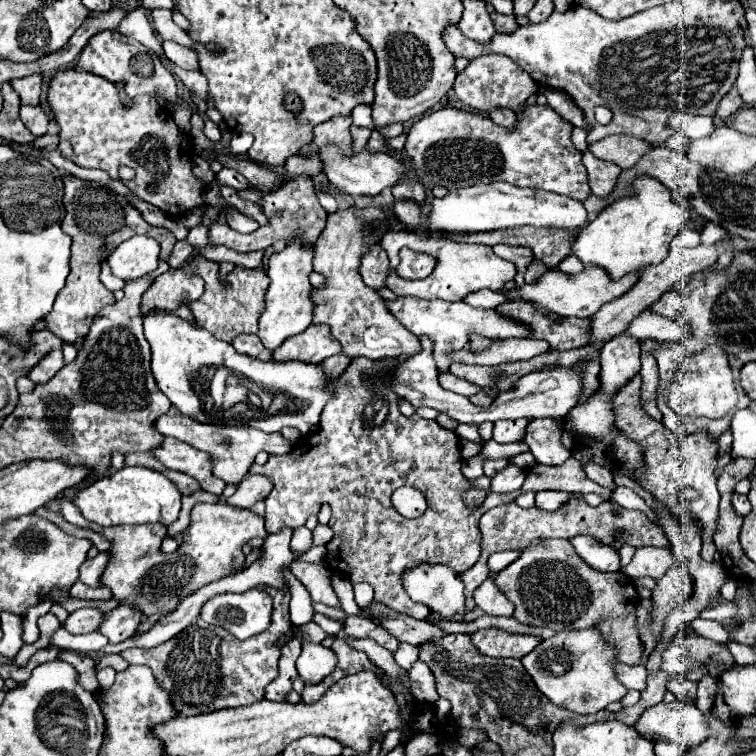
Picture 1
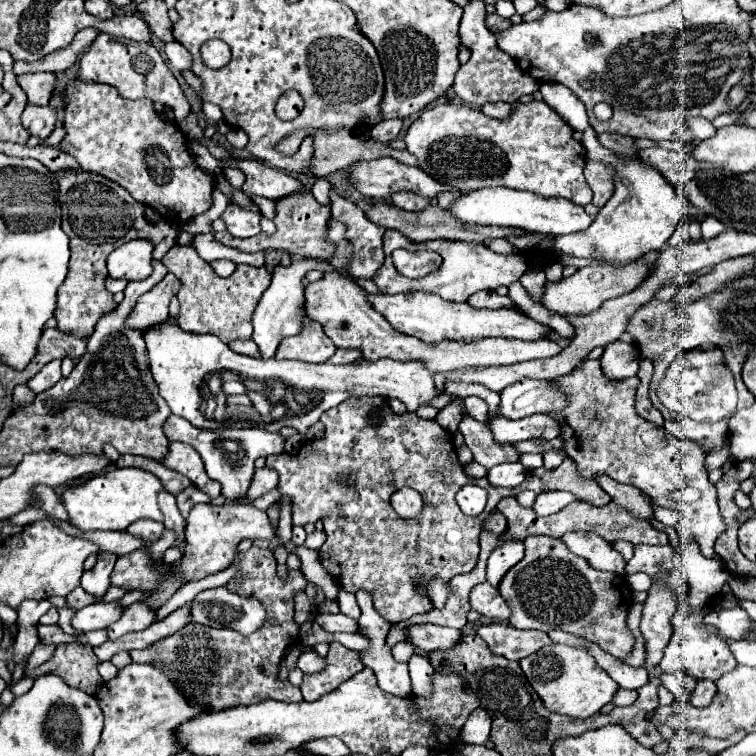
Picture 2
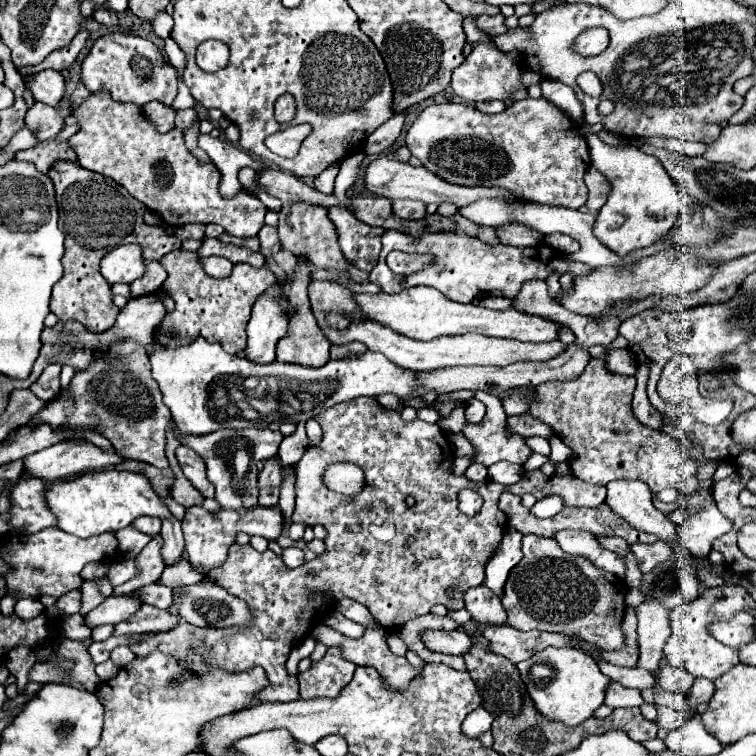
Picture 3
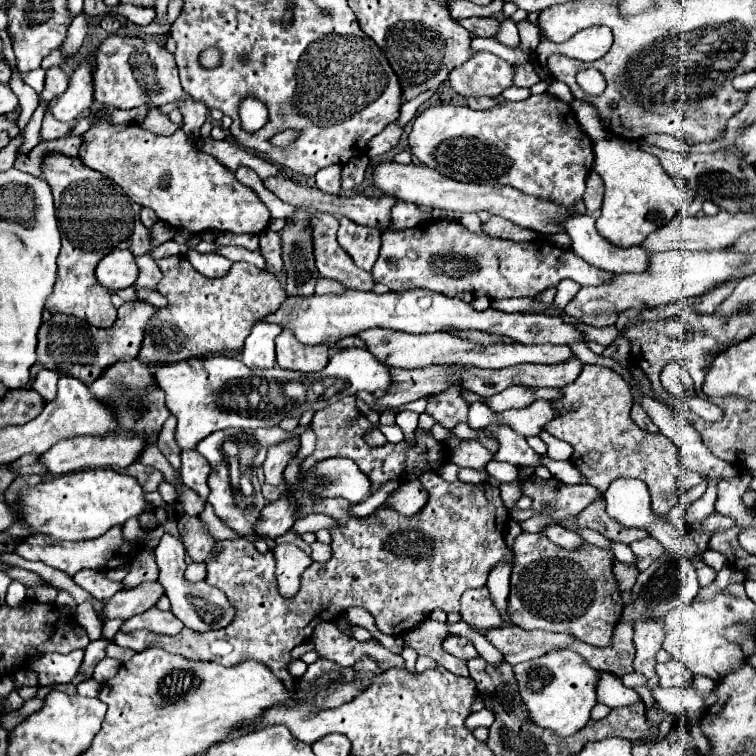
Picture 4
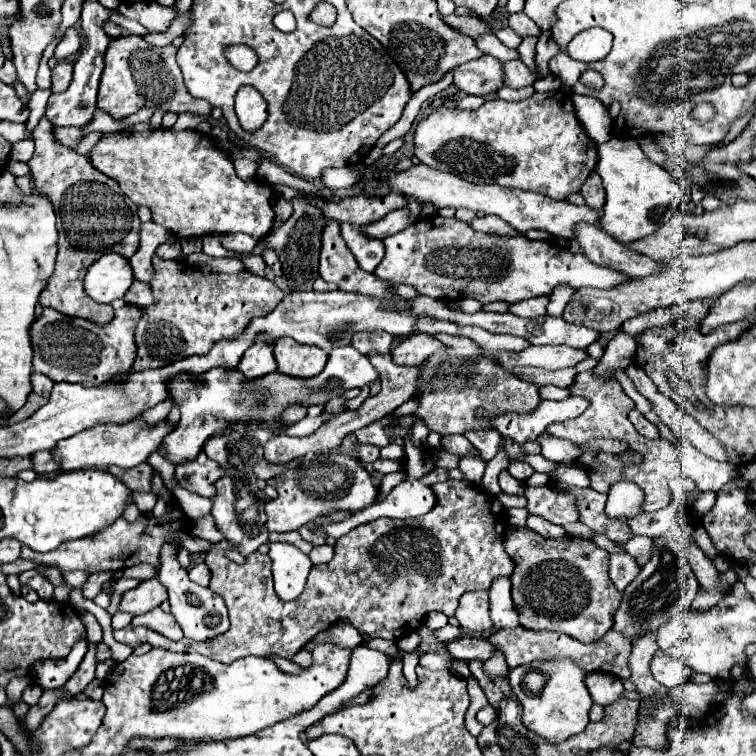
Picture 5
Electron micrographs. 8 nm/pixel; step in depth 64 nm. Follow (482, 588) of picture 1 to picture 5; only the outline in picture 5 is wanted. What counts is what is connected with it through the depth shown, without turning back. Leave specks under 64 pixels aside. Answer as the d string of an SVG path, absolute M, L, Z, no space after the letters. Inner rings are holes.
M486 590L466 592L460 598L456 620L468 632L488 632L492 628L492 620L488 614L488 592Z

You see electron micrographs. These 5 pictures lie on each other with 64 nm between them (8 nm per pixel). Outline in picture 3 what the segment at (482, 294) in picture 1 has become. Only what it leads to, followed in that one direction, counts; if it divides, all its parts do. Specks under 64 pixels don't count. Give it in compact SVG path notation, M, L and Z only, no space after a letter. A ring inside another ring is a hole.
M486 296L486 298L478 298L476 300L476 304L486 306L486 308L492 308L492 310L506 310L510 302L512 300L506 300L506 298L500 298L500 296Z

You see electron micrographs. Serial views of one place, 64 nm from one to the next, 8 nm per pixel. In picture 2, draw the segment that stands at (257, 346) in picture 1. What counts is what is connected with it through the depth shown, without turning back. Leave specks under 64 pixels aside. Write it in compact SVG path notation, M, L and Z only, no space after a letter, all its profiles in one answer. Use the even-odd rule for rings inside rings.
M236 340L232 342L232 344L229 344L229 346L236 353L246 354L246 356L254 356L254 358L258 358L258 350L254 348L256 344L254 344L252 340Z

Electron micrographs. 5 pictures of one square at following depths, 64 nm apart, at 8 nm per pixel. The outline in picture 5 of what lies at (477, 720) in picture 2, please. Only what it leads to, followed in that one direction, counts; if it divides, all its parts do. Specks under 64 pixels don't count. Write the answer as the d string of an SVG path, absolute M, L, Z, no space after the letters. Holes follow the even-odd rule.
M486 704L486 706L476 714L476 720L478 720L482 726L492 724L492 722L494 722L494 718L496 718L496 710L494 710L490 704Z

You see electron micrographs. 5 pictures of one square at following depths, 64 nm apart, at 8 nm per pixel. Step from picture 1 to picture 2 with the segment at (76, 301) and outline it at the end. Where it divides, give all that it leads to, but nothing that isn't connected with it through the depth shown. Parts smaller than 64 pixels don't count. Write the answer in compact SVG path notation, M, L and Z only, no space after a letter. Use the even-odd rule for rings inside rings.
M60 170L58 188L62 230L70 238L70 262L68 276L56 292L54 318L58 320L58 328L62 332L76 334L78 338L88 338L92 336L96 322L104 314L116 310L114 296L104 286L104 280L108 278L106 256L120 244L142 238L154 244L154 260L162 260L162 256L176 244L178 228L164 220L148 222L144 218L142 204L136 202L122 186L100 174L84 170Z

